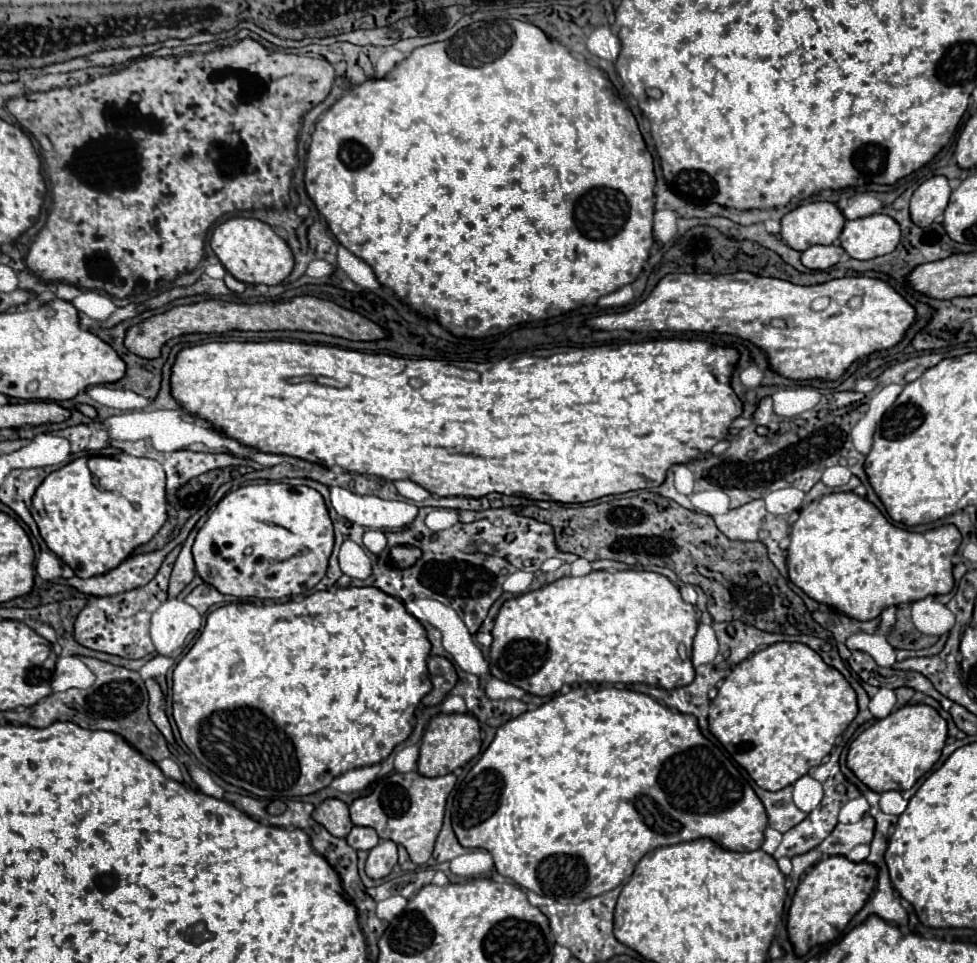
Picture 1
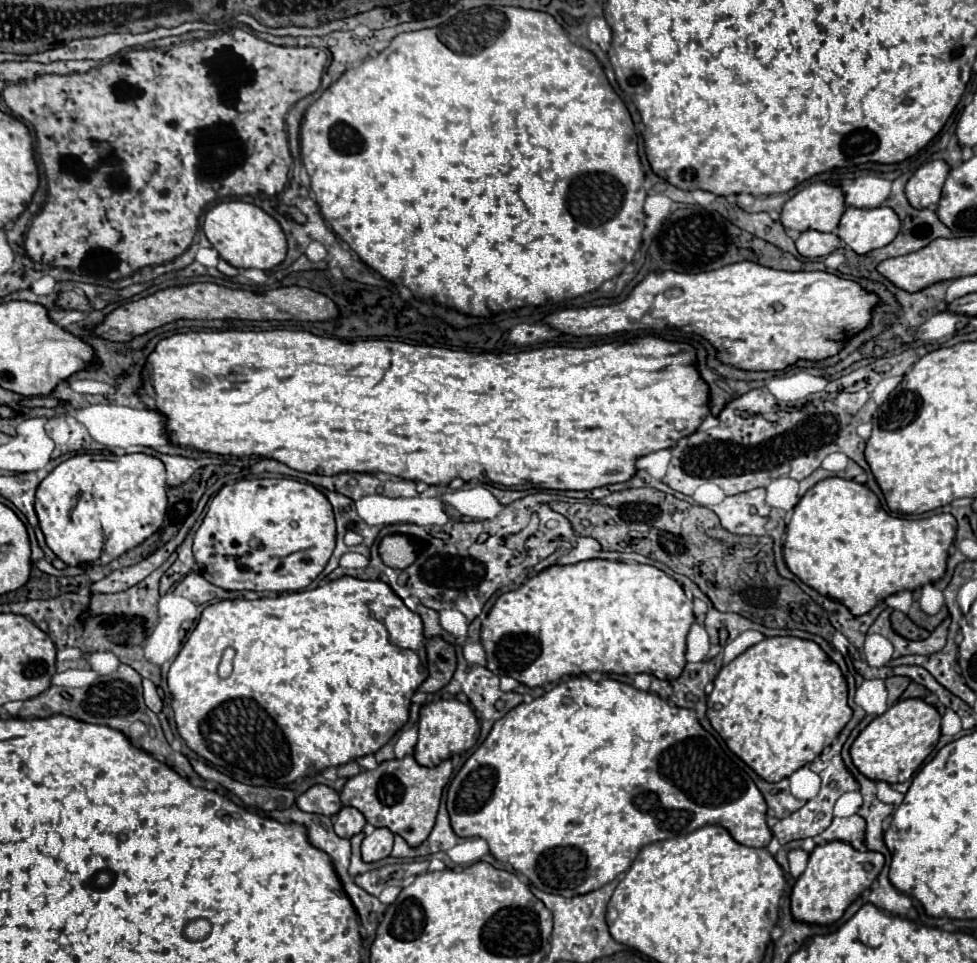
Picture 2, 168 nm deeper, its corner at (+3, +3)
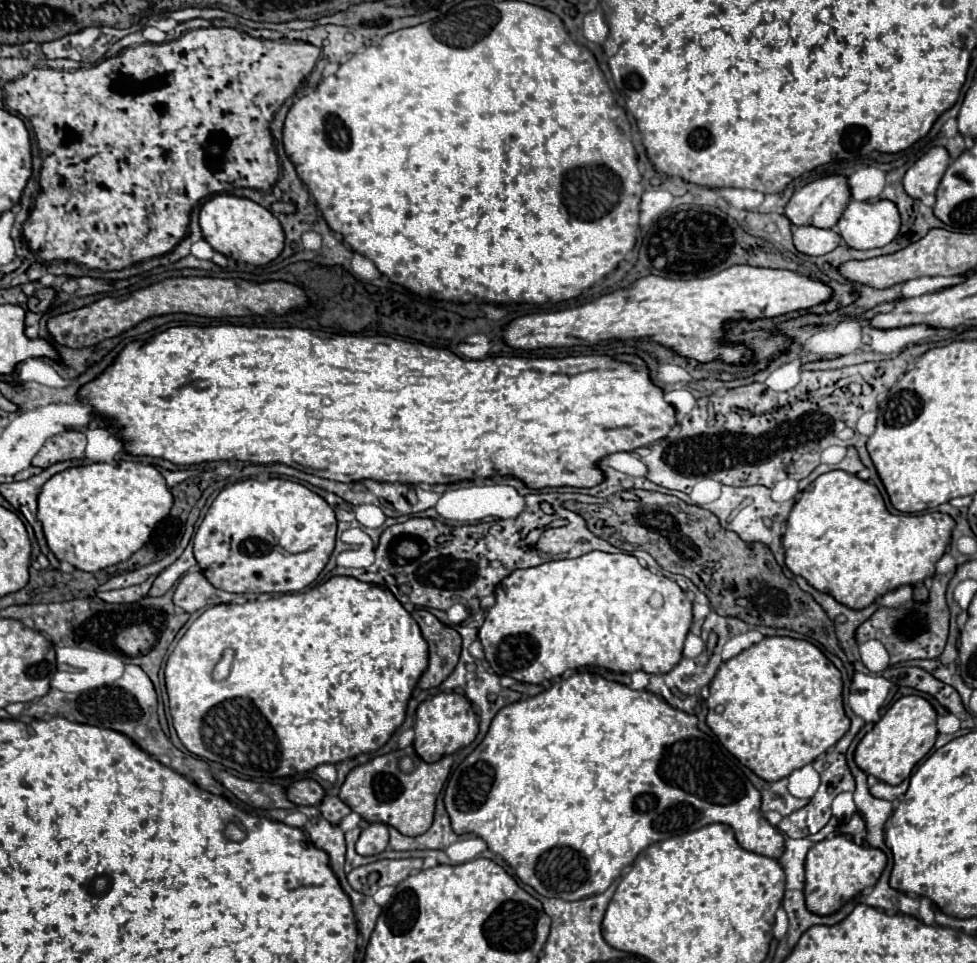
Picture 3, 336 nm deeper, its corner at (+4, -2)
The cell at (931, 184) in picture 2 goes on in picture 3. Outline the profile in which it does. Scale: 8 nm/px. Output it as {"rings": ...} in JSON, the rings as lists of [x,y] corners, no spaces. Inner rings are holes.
{"rings":[[[944,147],[930,149],[920,157],[904,175],[904,191],[912,199],[922,199],[924,195],[934,195],[938,183],[942,181],[942,171],[950,165],[950,155]]]}

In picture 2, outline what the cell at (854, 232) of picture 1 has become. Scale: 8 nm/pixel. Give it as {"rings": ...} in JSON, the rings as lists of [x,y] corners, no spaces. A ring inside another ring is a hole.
{"rings":[[[849,206],[841,216],[837,236],[857,254],[867,254],[875,248],[883,248],[897,236],[901,220],[893,208],[853,208]]]}

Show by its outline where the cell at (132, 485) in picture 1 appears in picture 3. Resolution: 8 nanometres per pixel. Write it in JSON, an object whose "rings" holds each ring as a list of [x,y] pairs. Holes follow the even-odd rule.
{"rings":[[[126,459],[68,467],[50,477],[38,495],[38,519],[50,551],[60,561],[92,573],[118,565],[142,549],[170,507],[172,495],[162,473]]]}

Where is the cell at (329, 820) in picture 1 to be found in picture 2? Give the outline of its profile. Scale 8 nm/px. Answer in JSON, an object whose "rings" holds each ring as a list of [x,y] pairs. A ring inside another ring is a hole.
{"rings":[[[315,784],[307,792],[297,796],[297,806],[303,812],[317,812],[317,814],[325,814],[325,816],[335,816],[343,804],[339,800],[339,794],[333,788],[329,788],[325,784]]]}

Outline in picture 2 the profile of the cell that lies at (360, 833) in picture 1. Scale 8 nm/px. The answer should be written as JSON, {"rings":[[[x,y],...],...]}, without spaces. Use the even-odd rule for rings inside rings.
{"rings":[[[343,806],[333,820],[333,828],[341,838],[351,838],[353,834],[361,832],[363,826],[365,826],[363,814],[353,806]]]}

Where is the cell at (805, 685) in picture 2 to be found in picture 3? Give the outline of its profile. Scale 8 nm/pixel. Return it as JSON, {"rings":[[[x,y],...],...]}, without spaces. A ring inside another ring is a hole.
{"rings":[[[764,637],[760,643],[752,645],[740,655],[724,661],[710,683],[710,697],[706,699],[706,705],[706,723],[720,739],[720,743],[742,765],[770,783],[784,779],[798,767],[812,763],[850,727],[850,719],[846,717],[842,701],[840,671],[816,645],[792,637]]]}

